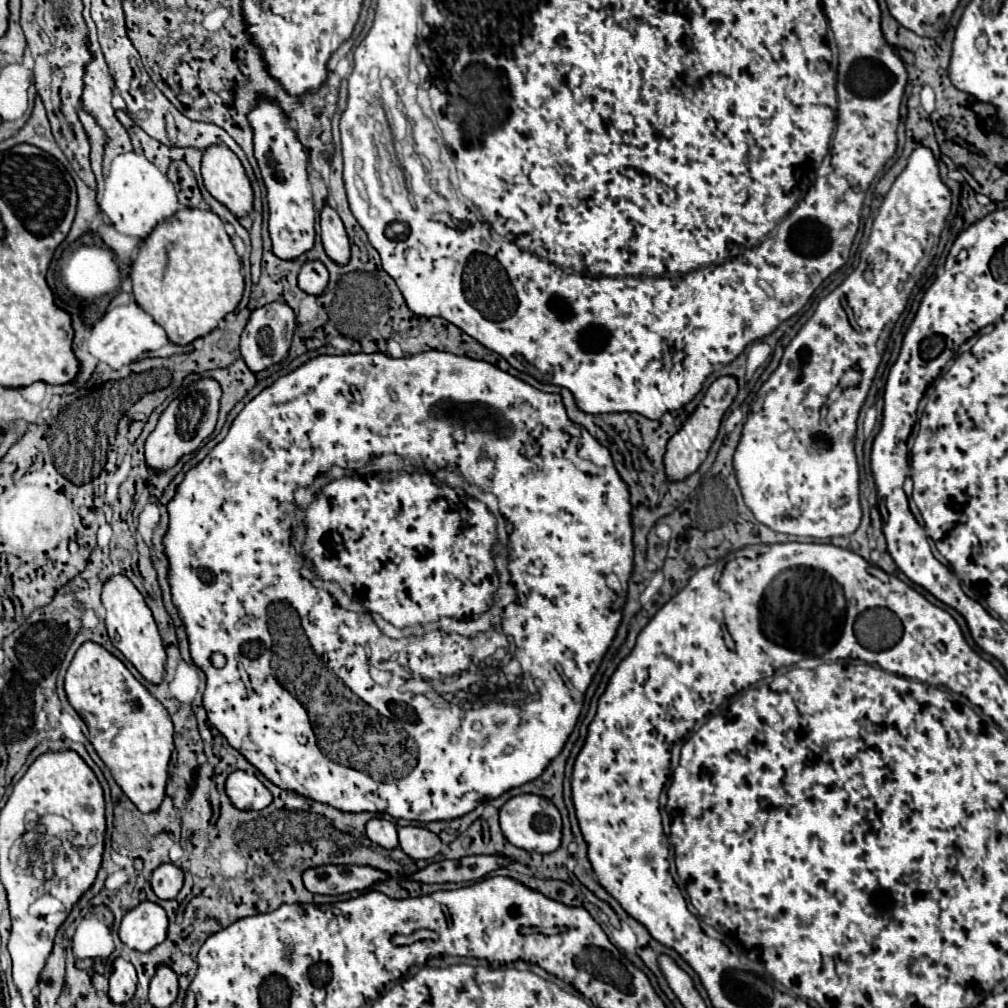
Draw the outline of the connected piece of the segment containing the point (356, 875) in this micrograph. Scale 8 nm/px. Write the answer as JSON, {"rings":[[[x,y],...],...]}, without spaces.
{"rings":[[[319,866],[303,874],[305,888],[313,894],[347,894],[365,890],[377,880],[385,880],[385,874],[369,866]]]}

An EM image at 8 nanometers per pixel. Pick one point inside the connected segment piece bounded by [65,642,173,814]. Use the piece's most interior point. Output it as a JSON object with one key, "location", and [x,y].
{"location":[130,730]}

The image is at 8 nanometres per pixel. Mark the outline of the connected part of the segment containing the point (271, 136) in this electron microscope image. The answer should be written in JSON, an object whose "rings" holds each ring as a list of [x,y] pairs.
{"rings":[[[261,100],[259,106],[249,112],[249,122],[255,134],[255,158],[267,186],[273,254],[281,260],[295,260],[311,250],[315,242],[315,210],[311,186],[307,182],[307,156],[295,136],[295,130],[287,124],[287,118],[277,104]]]}

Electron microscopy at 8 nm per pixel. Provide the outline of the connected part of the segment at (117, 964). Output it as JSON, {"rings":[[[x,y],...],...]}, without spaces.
{"rings":[[[117,958],[113,962],[113,974],[109,978],[109,998],[115,1004],[127,1004],[135,994],[135,986],[137,974],[133,964],[127,962],[125,958]]]}

